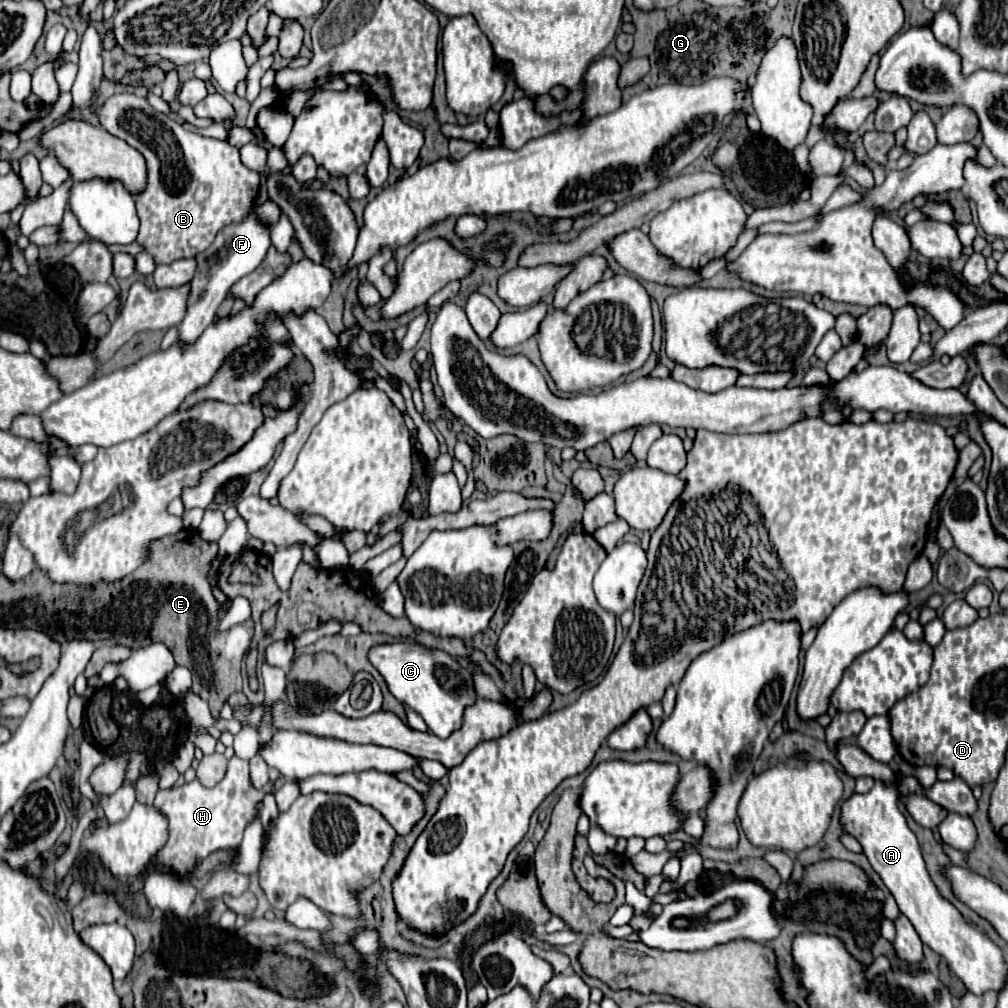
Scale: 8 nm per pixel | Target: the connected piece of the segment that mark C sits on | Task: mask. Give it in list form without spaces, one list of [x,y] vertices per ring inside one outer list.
[[[414,642],[376,644],[368,652],[368,660],[390,686],[390,694],[416,710],[428,724],[428,730],[438,738],[448,738],[450,732],[458,730],[464,708],[476,700],[470,670],[462,668],[450,654],[442,650],[432,650]]]

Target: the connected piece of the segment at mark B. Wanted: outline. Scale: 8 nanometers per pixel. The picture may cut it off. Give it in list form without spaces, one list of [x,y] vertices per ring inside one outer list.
[[[118,94],[108,98],[98,112],[98,120],[106,132],[126,140],[130,146],[136,146],[136,150],[142,152],[148,162],[148,186],[140,196],[134,198],[140,216],[138,242],[154,256],[156,264],[170,264],[174,260],[192,258],[204,252],[214,242],[220,228],[228,226],[230,222],[240,222],[254,206],[260,188],[260,174],[240,162],[238,148],[232,144],[186,130],[182,124],[156,112],[146,98],[134,94]]]

